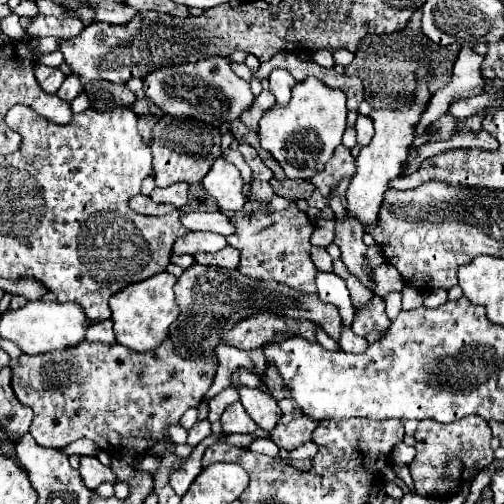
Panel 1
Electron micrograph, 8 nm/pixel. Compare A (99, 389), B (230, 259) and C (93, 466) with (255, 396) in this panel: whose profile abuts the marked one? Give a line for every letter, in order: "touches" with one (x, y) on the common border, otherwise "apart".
A: apart
B: apart
C: apart

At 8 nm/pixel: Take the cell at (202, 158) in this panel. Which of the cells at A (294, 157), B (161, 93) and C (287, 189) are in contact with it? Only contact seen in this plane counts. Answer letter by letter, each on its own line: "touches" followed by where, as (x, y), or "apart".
A: apart
B: touches (194, 118)
C: apart

